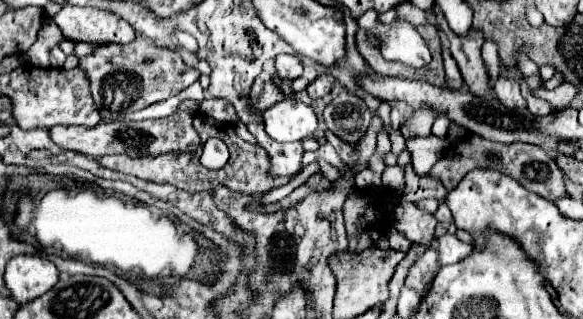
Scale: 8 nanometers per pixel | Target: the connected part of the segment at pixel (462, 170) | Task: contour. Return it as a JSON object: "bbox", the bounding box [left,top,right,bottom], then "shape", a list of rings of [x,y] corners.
{"bbox":[429,132,567,202],"shape":[[[469,132],[463,140],[459,140],[455,144],[455,150],[447,150],[445,156],[431,168],[429,174],[441,178],[443,184],[455,184],[455,178],[463,178],[473,168],[495,168],[511,178],[527,178],[523,182],[523,186],[527,186],[527,190],[531,190],[531,192],[535,192],[551,202],[559,200],[559,196],[567,196],[563,172],[555,164],[553,156],[549,156],[543,148],[533,146],[533,144],[525,144],[525,142],[501,144],[501,142],[487,140],[483,136],[475,136],[473,132]]]}

